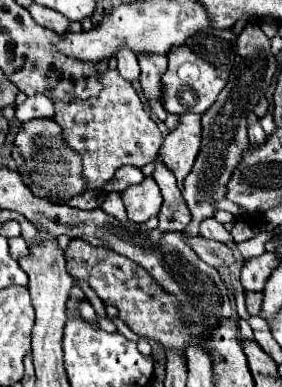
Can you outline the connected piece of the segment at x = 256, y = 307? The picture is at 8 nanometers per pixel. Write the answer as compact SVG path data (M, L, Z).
M245 292L245 296L247 296L247 312L251 316L259 316L263 294L261 292Z

